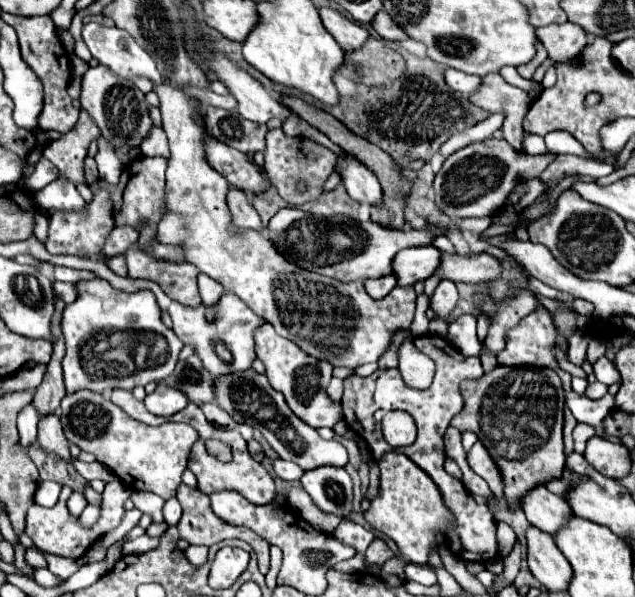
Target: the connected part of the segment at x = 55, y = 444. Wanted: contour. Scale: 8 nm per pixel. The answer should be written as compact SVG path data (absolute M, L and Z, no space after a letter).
M49 414L43 420L39 420L39 434L37 434L37 442L41 444L41 448L45 452L53 452L59 458L63 458L65 462L71 464L71 452L69 452L69 442L63 434L61 422L57 414Z

